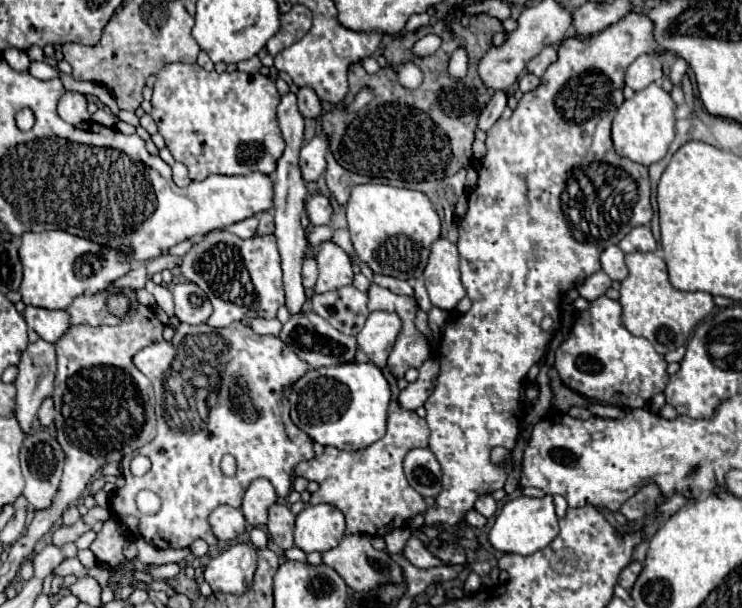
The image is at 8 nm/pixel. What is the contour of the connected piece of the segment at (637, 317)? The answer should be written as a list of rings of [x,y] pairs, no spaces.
[[[629,253],[625,255],[625,265],[629,269],[629,275],[621,281],[619,303],[623,307],[623,323],[627,331],[637,337],[645,337],[661,355],[675,351],[689,339],[695,325],[711,313],[713,297],[703,291],[685,293],[671,287],[667,279],[665,261],[655,253]]]

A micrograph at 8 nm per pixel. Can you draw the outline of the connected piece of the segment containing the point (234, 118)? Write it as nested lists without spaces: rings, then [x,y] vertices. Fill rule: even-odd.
[[[169,63],[157,73],[151,117],[175,161],[189,169],[193,181],[209,175],[273,175],[285,151],[275,107],[279,93],[271,77],[261,73],[215,73],[203,67]]]

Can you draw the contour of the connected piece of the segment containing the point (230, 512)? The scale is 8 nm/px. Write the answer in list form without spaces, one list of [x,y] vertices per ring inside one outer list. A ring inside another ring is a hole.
[[[219,505],[211,511],[209,525],[219,541],[229,541],[245,531],[245,517],[241,515],[241,509]]]

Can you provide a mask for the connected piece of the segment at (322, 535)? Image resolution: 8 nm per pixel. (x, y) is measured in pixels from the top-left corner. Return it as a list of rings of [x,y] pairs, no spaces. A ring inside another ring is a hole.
[[[307,505],[295,519],[295,547],[305,553],[325,553],[343,539],[345,517],[329,505]]]

